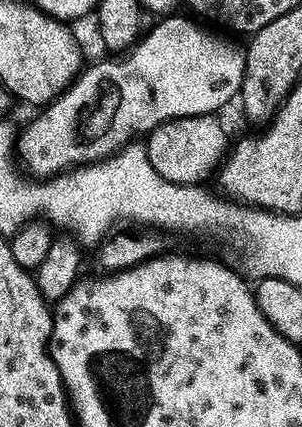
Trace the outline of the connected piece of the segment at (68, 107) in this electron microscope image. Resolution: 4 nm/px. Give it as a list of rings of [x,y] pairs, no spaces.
[[[176,16],[153,24],[148,35],[135,44],[117,69],[106,69],[104,64],[91,64],[80,75],[78,90],[67,92],[48,106],[32,105],[32,127],[22,139],[20,169],[26,177],[46,177],[54,181],[66,179],[74,173],[94,169],[96,159],[114,147],[141,147],[144,136],[153,123],[174,121],[184,117],[206,117],[229,106],[238,96],[245,75],[245,50],[239,45],[192,21],[189,16]]]

